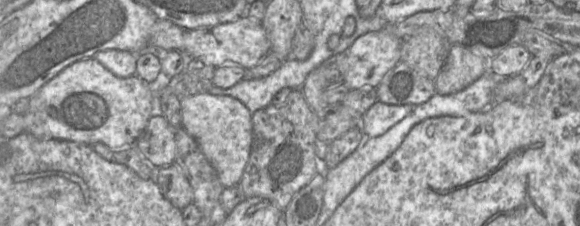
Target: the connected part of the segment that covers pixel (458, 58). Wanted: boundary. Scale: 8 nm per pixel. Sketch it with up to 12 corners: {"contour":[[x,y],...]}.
{"contour":[[451,45],[434,80],[437,94],[465,89],[488,62]]}

